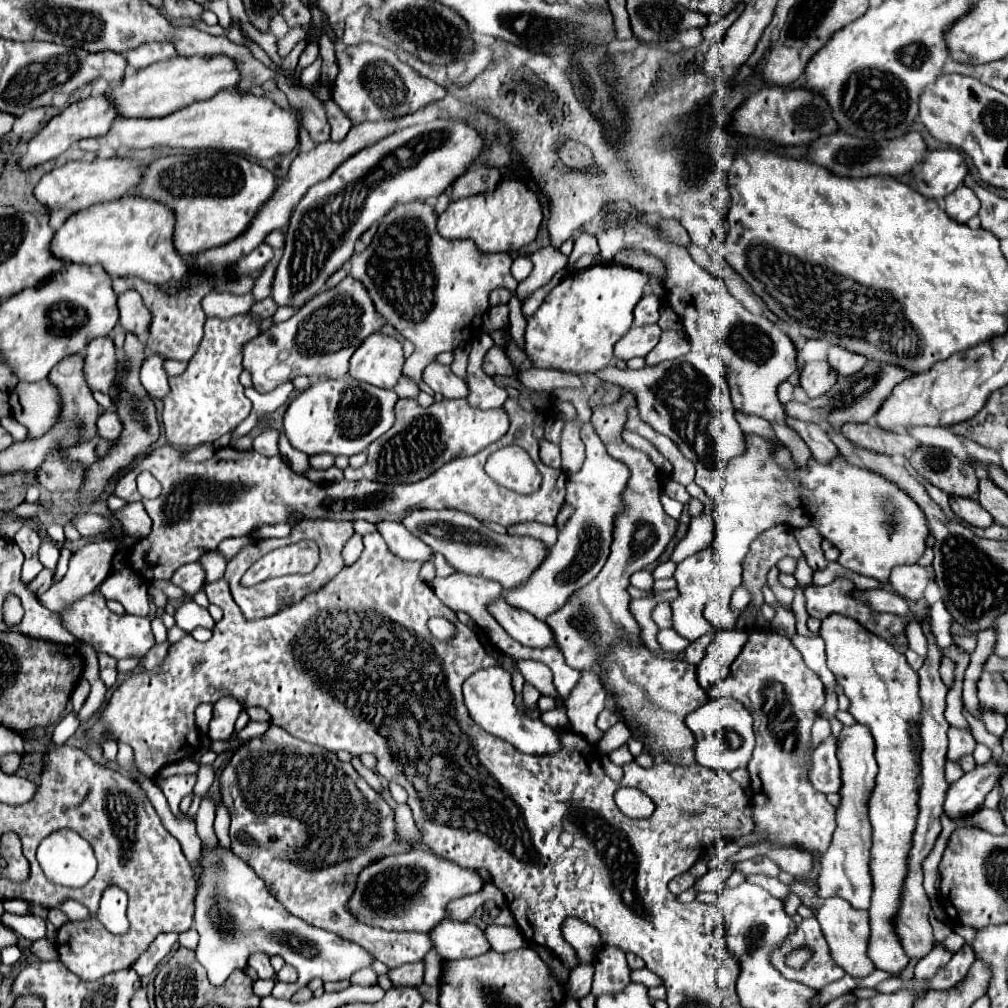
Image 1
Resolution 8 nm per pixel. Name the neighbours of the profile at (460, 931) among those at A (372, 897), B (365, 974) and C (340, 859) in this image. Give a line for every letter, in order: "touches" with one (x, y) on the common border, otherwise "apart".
A: touches (435, 924)
B: apart
C: touches (430, 941)

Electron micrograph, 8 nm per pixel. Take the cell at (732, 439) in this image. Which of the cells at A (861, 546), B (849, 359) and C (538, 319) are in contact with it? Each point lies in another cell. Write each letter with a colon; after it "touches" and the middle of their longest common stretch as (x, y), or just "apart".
A: touches (726, 467)
B: apart
C: touches (602, 369)

